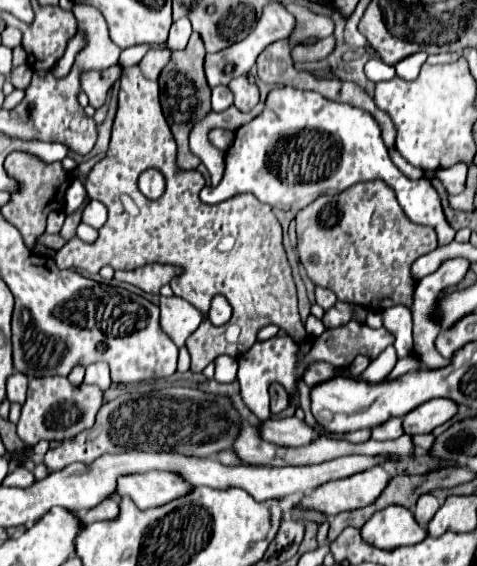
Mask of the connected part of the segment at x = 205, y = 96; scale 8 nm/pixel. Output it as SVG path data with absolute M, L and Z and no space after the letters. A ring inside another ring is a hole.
M193 34L185 50L171 52L169 64L159 74L159 100L167 124L177 142L177 166L181 170L195 170L199 166L199 160L195 160L195 156L191 156L191 150L187 148L187 130L191 130L191 124L195 124L199 116L211 110L211 88L205 80L203 58L205 58L203 42L199 40L197 34Z

